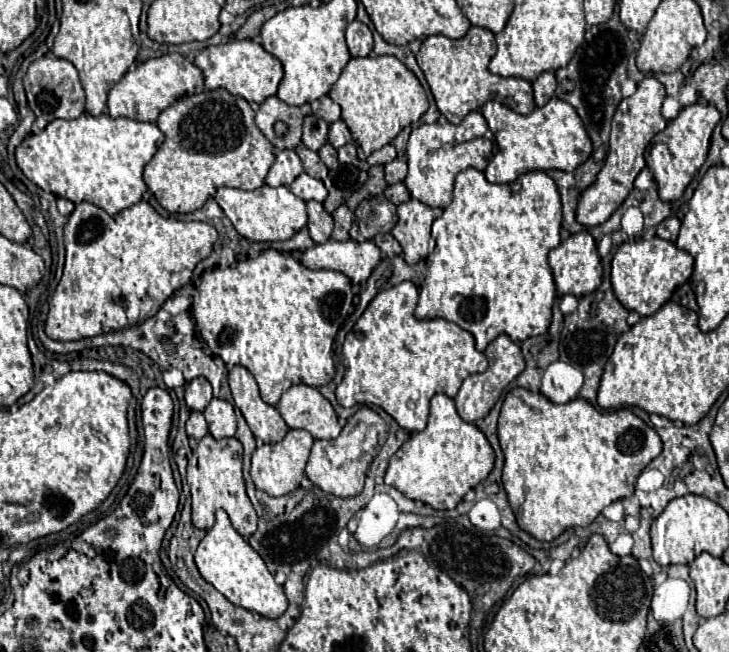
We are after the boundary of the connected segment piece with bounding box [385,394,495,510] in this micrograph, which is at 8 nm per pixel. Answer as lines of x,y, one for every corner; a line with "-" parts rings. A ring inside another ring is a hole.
435,394
431,398
427,428
411,434
411,438
391,456
385,482
395,486
411,500
421,500
435,510
453,510
469,490
489,476
493,464
495,454
485,434
475,424
461,420
453,398

